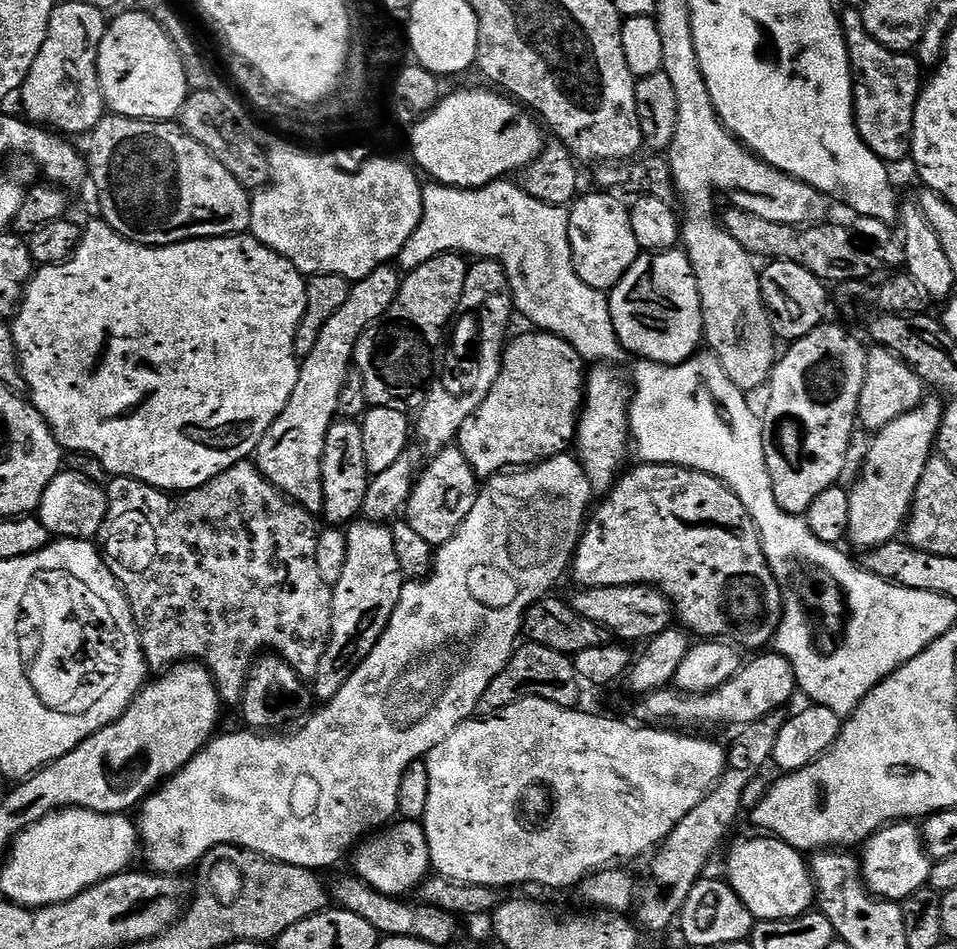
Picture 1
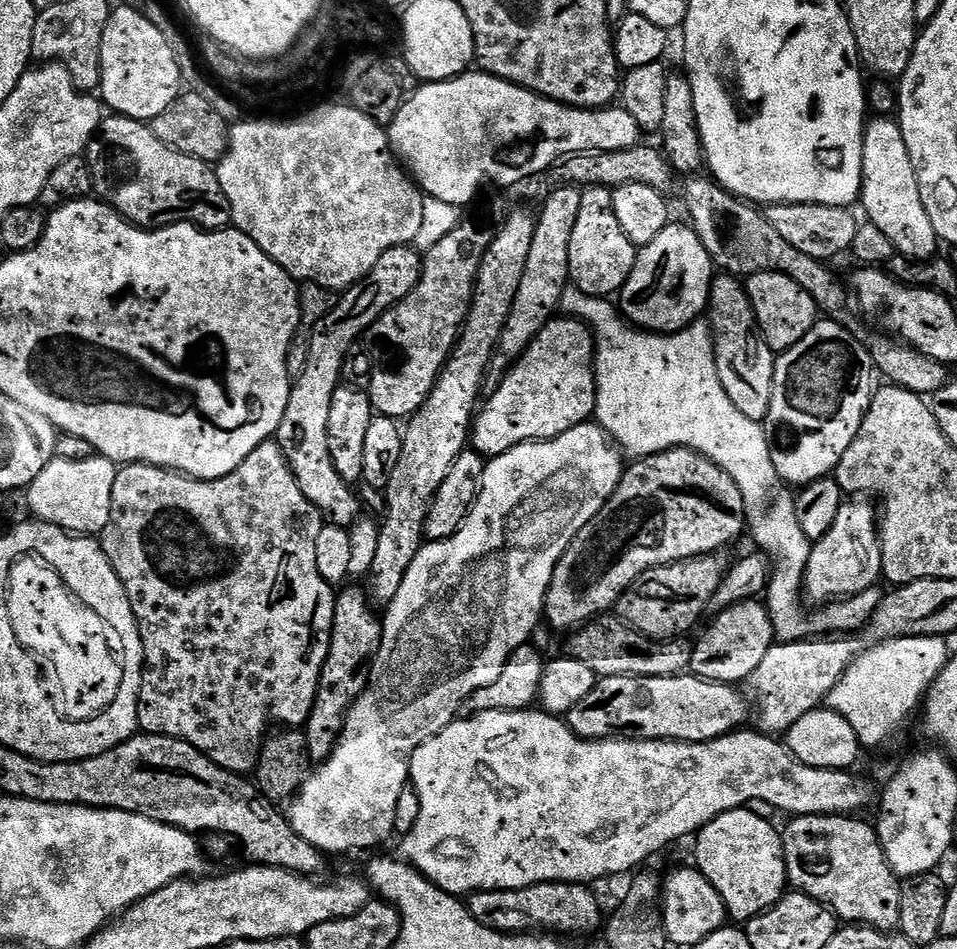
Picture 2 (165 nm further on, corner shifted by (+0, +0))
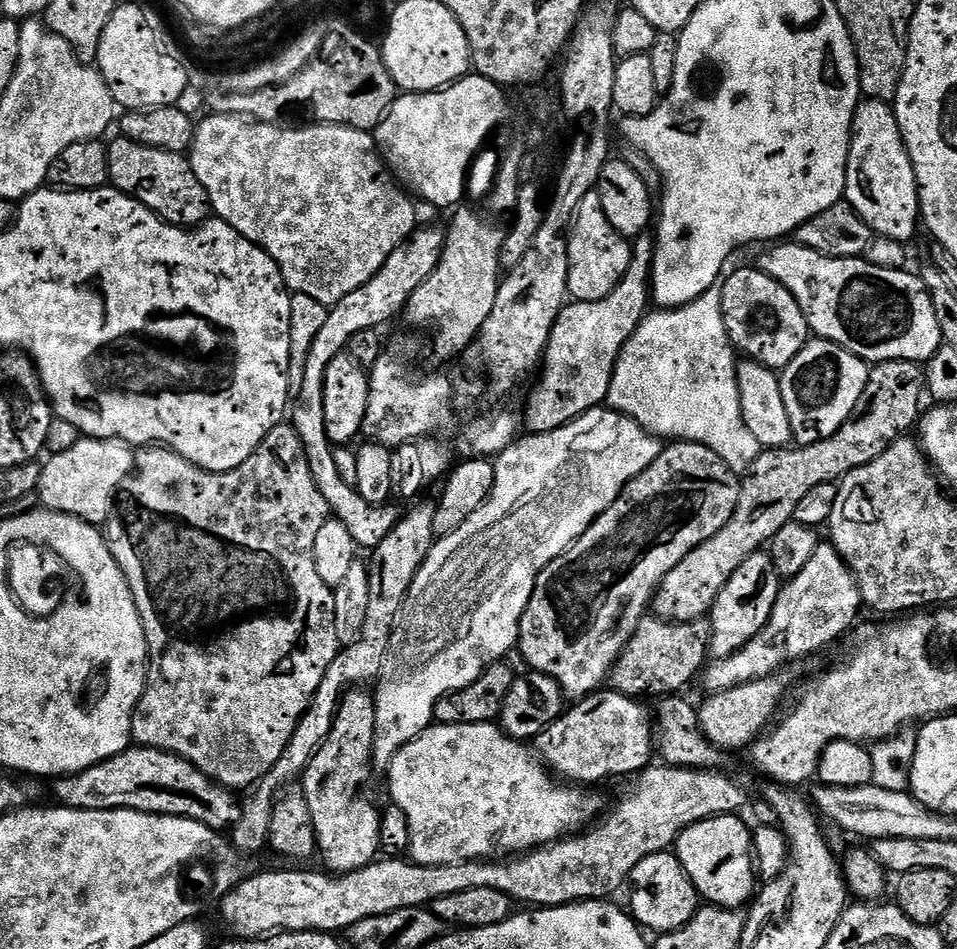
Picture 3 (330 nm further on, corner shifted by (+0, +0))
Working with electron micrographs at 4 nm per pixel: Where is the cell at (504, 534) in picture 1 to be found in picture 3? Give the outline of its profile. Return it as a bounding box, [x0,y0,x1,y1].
[372,406,661,769]

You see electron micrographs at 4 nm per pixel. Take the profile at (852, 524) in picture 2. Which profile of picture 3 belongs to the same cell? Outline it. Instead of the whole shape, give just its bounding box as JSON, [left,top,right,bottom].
[702,542,862,693]

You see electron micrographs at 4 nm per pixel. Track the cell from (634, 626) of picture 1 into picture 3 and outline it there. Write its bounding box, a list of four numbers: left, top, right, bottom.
[654,360,926,624]

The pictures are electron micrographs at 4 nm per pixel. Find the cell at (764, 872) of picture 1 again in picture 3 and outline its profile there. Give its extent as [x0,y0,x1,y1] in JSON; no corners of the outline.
[674,815,757,910]

